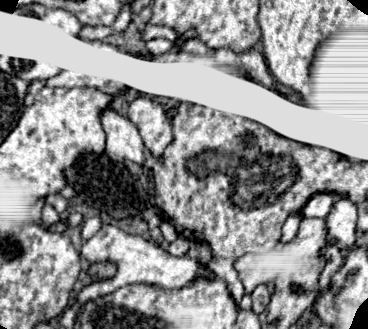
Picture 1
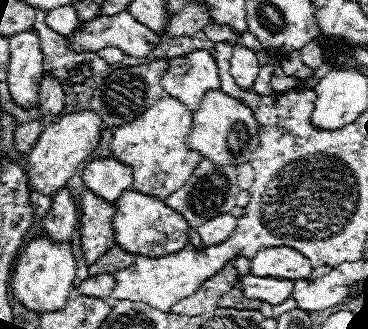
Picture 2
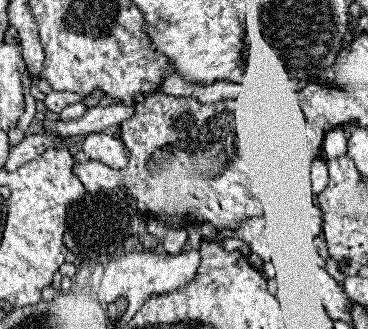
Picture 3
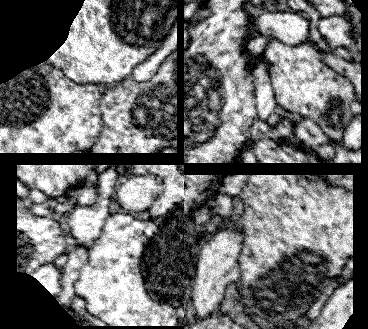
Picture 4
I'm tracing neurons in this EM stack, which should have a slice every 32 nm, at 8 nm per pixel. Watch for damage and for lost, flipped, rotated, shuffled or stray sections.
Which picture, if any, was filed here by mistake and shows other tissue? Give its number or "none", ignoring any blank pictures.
2

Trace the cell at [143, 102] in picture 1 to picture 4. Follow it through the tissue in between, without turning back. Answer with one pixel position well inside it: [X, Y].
[139, 193]

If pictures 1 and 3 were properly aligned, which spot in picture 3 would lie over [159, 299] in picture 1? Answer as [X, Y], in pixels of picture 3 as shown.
[176, 303]

